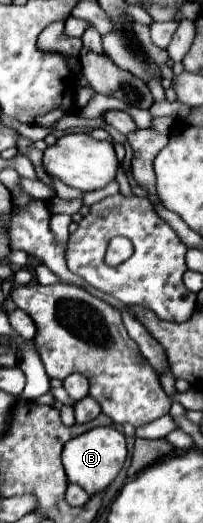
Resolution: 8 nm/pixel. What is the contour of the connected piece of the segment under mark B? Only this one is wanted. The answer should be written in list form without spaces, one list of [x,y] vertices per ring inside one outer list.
[[[110,425],[110,427],[90,429],[90,431],[74,437],[70,443],[66,443],[62,461],[64,461],[64,469],[66,469],[70,483],[80,485],[92,497],[92,495],[108,489],[108,485],[116,479],[116,475],[120,473],[120,469],[124,465],[126,453],[128,453],[128,449],[126,449],[124,433],[118,427]]]

